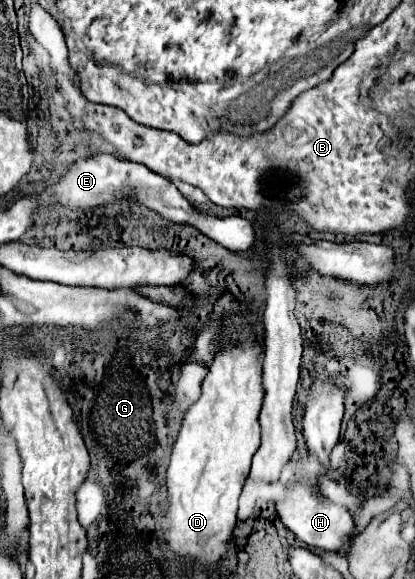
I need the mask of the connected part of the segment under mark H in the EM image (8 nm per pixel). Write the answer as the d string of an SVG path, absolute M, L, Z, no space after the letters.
M294 484L286 492L286 504L278 512L280 520L284 522L286 528L290 528L298 540L304 540L310 546L316 546L320 550L340 550L356 532L354 520L350 512L328 498L318 496L312 488L304 488L300 484Z

